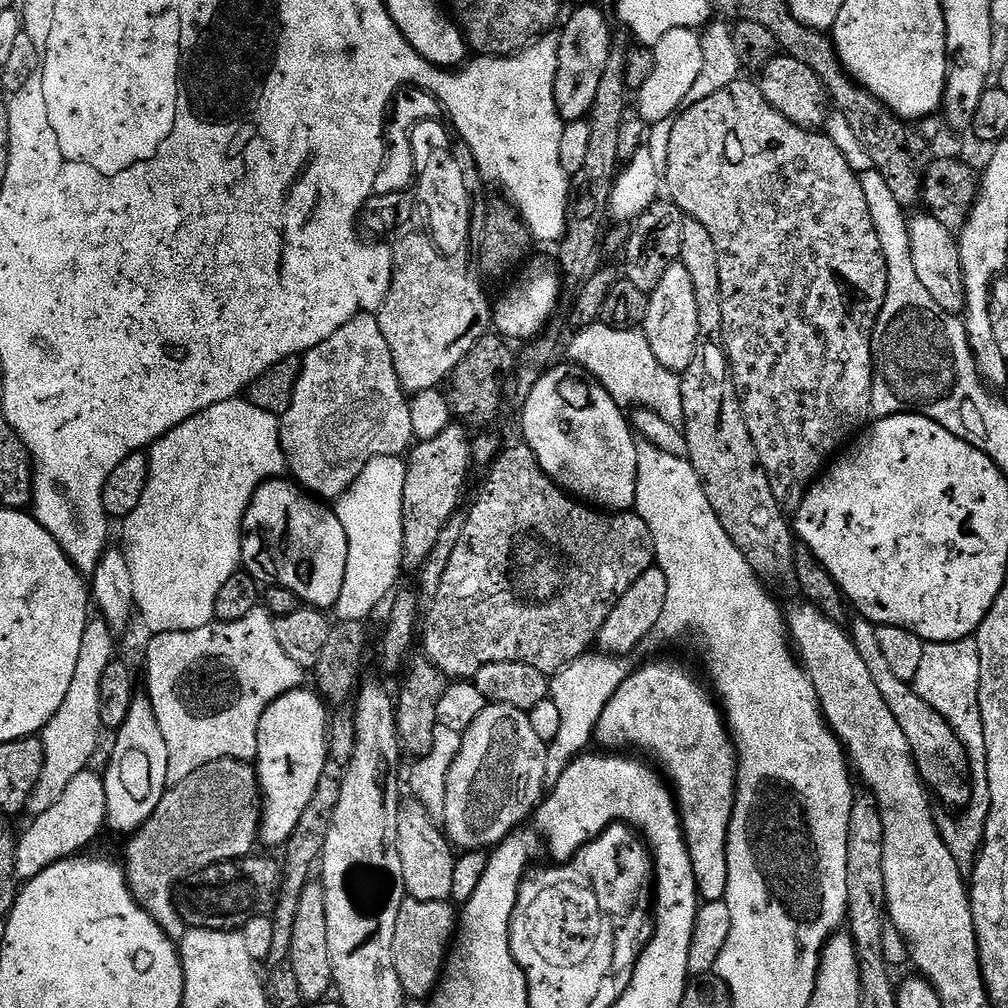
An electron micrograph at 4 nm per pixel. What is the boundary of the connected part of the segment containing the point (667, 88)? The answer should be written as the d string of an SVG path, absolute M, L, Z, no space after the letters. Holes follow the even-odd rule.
M675 28L670 30L654 46L654 71L646 78L646 86L638 93L638 109L645 125L671 121L685 107L692 87L706 72L706 57L700 41L701 33L694 28ZM685 99L685 100L684 100Z

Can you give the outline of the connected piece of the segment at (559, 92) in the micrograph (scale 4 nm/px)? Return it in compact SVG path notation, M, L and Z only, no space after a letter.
M580 8L564 24L564 33L559 33L560 49L558 50L558 66L554 78L554 102L556 109L560 111L560 119L581 120L587 117L588 112L594 106L594 97L598 85L602 82L602 74L606 71L606 58L610 58L614 37L608 29L608 20L596 8Z

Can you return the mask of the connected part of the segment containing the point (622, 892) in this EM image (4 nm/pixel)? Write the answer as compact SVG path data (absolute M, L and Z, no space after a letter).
M609 814L602 819L602 827L594 838L581 840L588 844L586 852L580 852L575 855L579 859L586 859L586 864L592 872L594 886L598 892L600 906L626 914L630 910L630 904L638 892L640 884L654 884L654 869L652 866L652 854L654 846L646 842L647 833L644 830L638 830L632 825L623 821L623 816L619 814Z

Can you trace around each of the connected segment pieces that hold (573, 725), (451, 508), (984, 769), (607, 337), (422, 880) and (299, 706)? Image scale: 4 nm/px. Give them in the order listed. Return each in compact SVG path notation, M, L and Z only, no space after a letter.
M585 654L574 662L570 662L559 672L555 673L550 680L550 699L554 706L558 706L558 714L562 718L562 726L558 730L558 738L554 738L547 745L548 757L544 765L546 766L545 781L549 785L558 782L562 778L565 770L572 765L573 760L585 751L584 748L590 744L590 737L596 731L596 723L606 710L606 702L614 698L618 686L628 677L629 665L623 664L623 659L617 658L612 654L599 654L592 656Z
M459 422L448 425L438 438L421 440L407 453L406 486L402 490L402 564L405 569L419 569L434 550L438 534L461 507L460 495L472 463L472 440L469 429Z
M975 639L955 640L949 644L925 643L914 690L935 712L950 722L968 755L968 765L972 767L972 787L966 804L968 813L957 820L941 819L939 825L940 836L956 861L962 866L975 865L980 845L984 842L984 823L988 817L988 763L980 713L980 655Z
M597 322L579 329L575 335L568 344L567 359L602 385L616 404L625 410L631 409L631 404L641 404L656 412L658 419L683 425L681 377L654 358L654 350L650 350L650 342L640 328L611 328Z
M413 798L401 799L398 806L398 854L402 854L402 874L405 893L413 900L422 902L447 901L454 886L454 866L458 856L439 823L432 824L433 817L422 802Z
M301 686L286 693L268 707L262 714L262 722L258 726L258 750L254 767L256 777L260 779L260 794L262 811L260 813L259 843L287 844L290 834L298 826L298 818L302 818L302 810L314 798L314 790L318 790L318 778L322 778L322 766L328 761L328 737L330 735L330 708L315 691L307 692L307 687Z

